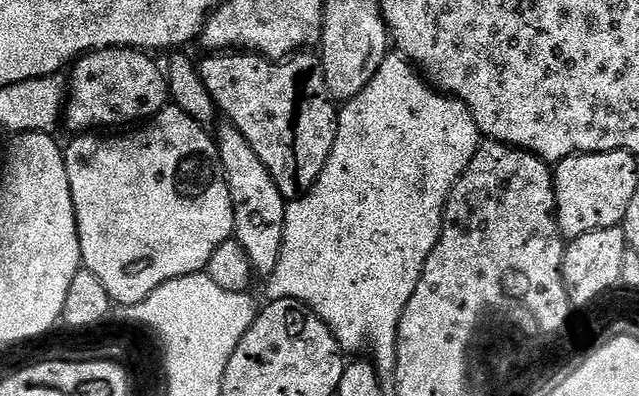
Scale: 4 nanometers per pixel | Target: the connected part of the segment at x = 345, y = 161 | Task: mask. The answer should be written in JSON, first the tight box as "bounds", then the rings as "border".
{"bounds":[265,53,480,377],"border":[[[387,53],[384,57],[384,61],[380,65],[380,69],[376,73],[376,77],[372,77],[372,81],[368,81],[368,85],[364,85],[364,89],[360,89],[360,93],[356,93],[356,97],[345,100],[341,104],[338,113],[338,136],[336,141],[332,145],[332,153],[328,157],[328,161],[324,165],[324,169],[320,173],[320,177],[310,187],[310,190],[305,195],[301,195],[299,199],[291,199],[286,204],[286,216],[284,217],[284,237],[282,238],[282,248],[280,249],[280,257],[278,258],[278,264],[276,269],[270,276],[265,280],[266,283],[266,299],[273,301],[276,299],[298,299],[308,309],[312,309],[312,313],[316,313],[316,317],[320,317],[320,321],[324,321],[328,325],[328,329],[336,337],[338,346],[342,348],[343,352],[350,353],[350,351],[358,351],[354,353],[362,353],[366,346],[370,346],[369,354],[372,356],[373,366],[377,367],[379,376],[390,377],[393,376],[394,370],[396,369],[396,361],[398,360],[398,322],[400,317],[404,313],[404,309],[408,305],[408,301],[412,297],[412,293],[416,293],[416,285],[420,281],[420,273],[424,269],[424,265],[428,261],[428,257],[432,253],[432,249],[436,249],[436,241],[440,237],[442,232],[442,214],[446,208],[446,202],[448,197],[452,193],[452,189],[456,185],[458,178],[464,173],[464,169],[472,161],[472,157],[478,151],[478,145],[480,142],[480,132],[476,121],[472,117],[472,113],[467,109],[466,106],[460,102],[459,99],[455,99],[453,95],[447,95],[437,89],[435,89],[423,76],[420,74],[417,67],[410,62],[409,59],[404,55],[397,53]]]}

